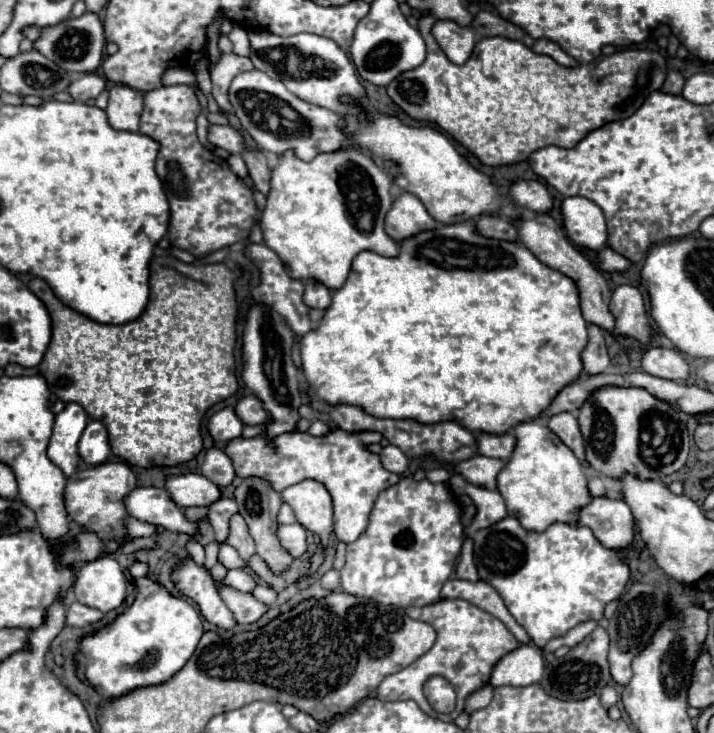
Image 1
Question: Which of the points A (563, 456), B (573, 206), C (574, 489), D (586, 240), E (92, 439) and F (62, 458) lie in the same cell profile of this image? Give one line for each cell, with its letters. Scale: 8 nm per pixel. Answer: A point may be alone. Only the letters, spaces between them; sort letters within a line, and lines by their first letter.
A C
B D
E
F

